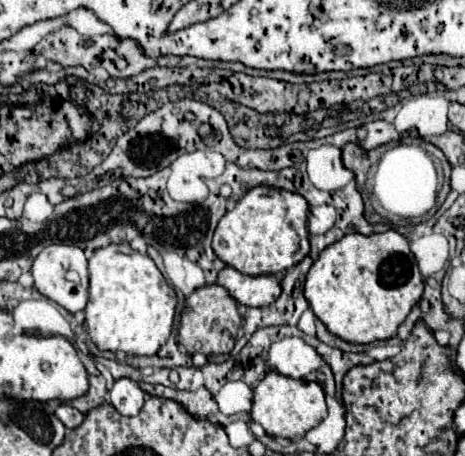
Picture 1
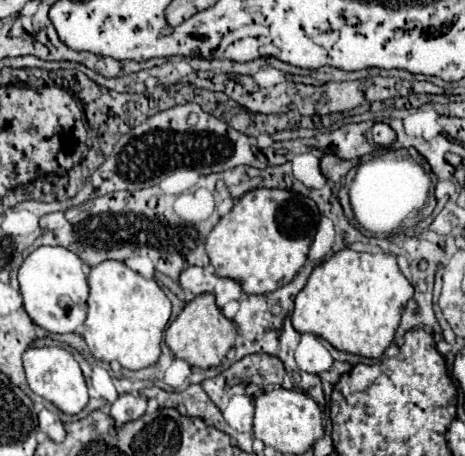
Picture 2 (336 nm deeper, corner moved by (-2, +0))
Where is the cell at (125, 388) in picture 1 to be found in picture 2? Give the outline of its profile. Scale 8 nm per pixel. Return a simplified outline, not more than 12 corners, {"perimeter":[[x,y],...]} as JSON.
{"perimeter":[[120,394],[112,404],[118,426],[138,420],[146,400],[134,394]]}

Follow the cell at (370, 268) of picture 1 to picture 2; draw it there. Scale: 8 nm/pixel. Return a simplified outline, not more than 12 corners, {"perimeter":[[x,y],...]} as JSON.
{"perimeter":[[344,248],[292,324],[380,358],[414,286],[394,254]]}

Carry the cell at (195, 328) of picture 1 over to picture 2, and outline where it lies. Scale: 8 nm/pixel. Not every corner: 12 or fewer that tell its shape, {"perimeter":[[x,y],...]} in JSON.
{"perimeter":[[212,294],[188,302],[166,344],[190,366],[218,366],[236,328]]}

